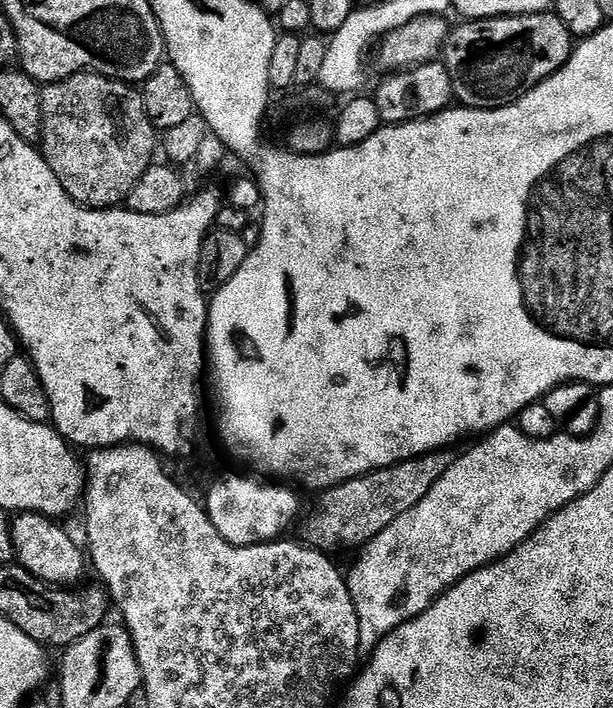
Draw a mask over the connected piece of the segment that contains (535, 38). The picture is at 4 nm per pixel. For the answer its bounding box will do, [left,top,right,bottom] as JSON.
[442,11,574,108]

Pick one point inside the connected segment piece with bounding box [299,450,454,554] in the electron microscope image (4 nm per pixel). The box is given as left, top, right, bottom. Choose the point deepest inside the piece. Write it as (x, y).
(349, 516)

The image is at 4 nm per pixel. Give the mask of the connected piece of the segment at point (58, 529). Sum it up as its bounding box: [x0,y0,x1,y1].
[11,512,86,586]

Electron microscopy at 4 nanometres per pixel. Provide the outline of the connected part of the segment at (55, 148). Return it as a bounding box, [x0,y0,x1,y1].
[39,72,158,208]

